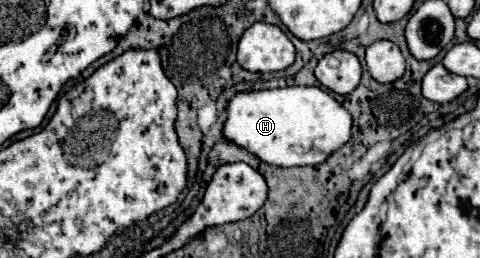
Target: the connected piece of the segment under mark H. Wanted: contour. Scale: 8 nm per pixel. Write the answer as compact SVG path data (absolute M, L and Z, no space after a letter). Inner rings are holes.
M284 87L284 89L262 89L262 91L242 91L236 93L226 107L228 119L222 127L222 135L226 141L250 151L262 163L278 165L278 167L294 167L294 165L318 165L338 147L342 147L350 137L352 117L350 113L320 87Z

